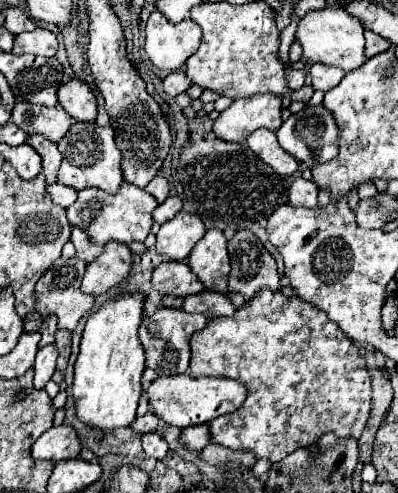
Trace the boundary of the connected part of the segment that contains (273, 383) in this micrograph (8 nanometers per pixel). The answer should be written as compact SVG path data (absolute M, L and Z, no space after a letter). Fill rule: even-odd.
M262 288L258 296L236 310L234 318L208 320L192 340L192 376L230 376L248 386L246 402L232 414L212 420L212 440L232 450L254 450L258 458L280 462L298 448L316 442L322 434L334 432L340 438L360 438L370 416L370 374L362 350L354 346L328 316L298 296L286 298L280 292Z

